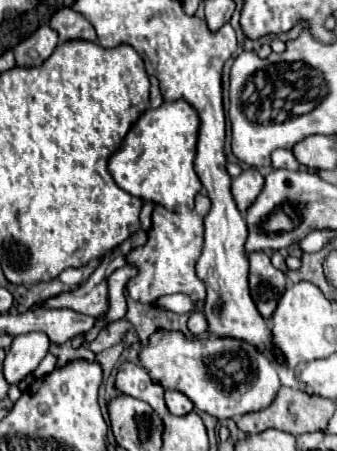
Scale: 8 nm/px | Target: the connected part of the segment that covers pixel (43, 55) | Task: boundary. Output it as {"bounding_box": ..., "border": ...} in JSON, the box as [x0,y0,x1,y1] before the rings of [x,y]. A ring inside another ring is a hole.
{"bounding_box":[13,26,57,68],"border":[[[41,26],[31,38],[21,42],[13,52],[17,66],[21,68],[33,68],[41,66],[57,48],[57,32],[49,26]]]}

